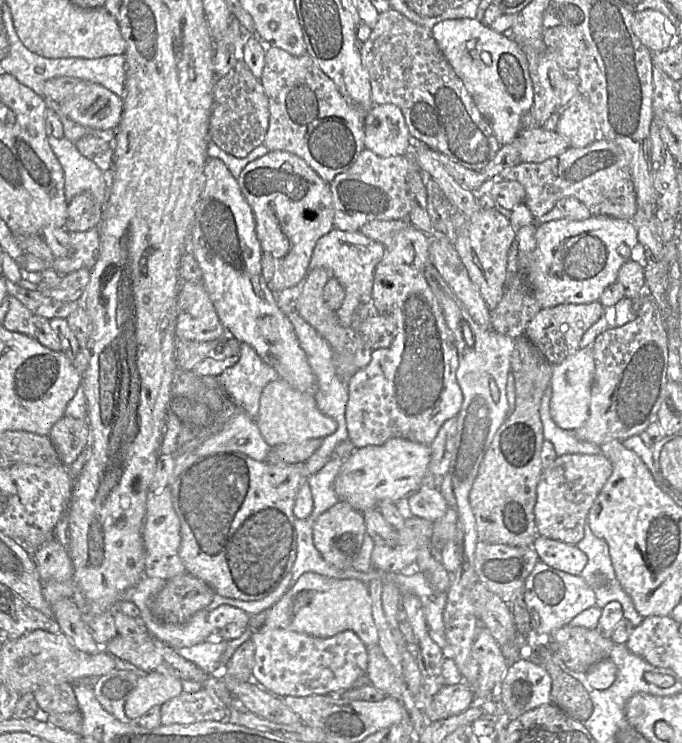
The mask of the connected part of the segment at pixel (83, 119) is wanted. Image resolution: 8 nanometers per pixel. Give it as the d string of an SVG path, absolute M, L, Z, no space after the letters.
M90 82L78 83L73 93L60 103L61 111L72 121L93 130L115 131L123 113L123 99L105 87Z

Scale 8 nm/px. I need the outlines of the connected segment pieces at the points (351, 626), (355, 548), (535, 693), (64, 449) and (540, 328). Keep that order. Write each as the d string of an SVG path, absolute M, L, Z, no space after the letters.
M308 572L302 574L293 584L293 586L282 596L282 598L276 602L272 607L269 609L260 612L259 614L256 614L250 618L250 623L248 625L247 630L242 634L244 635L248 630L251 631L257 631L259 629L286 629L286 630L291 630L299 633L304 633L308 634L314 637L320 637L320 638L327 638L336 635L337 633L343 632L345 630L351 630L355 632L358 637L362 640L362 642L367 646L367 647L372 647L373 645L376 645L378 643L378 631L373 619L372 615L372 603L371 603L371 598L368 593L367 586L357 580L357 579L337 579L337 578L329 578L317 573L313 572Z
M341 500L313 520L312 532L314 546L322 558L339 570L352 567L367 534L362 513Z
M520 658L508 666L498 688L497 696L503 702L509 719L517 718L530 710L550 703L550 676L541 665L525 659Z
M65 415L53 425L48 438L54 445L62 464L70 467L90 444L88 421Z
M599 303L561 304L550 308L541 308L528 323L524 336L541 352L545 359L555 365L580 349L583 334L605 313L606 308Z

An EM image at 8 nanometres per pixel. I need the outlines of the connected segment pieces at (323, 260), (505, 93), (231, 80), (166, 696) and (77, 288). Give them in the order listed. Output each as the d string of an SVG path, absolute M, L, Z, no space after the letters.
M334 227L317 241L308 270L324 268L330 271L332 278L335 278L345 290L345 298L335 311L342 325L352 327L360 306L372 300L375 271L385 254L386 247L383 244L366 237L361 231L347 232Z
M478 19L443 20L431 32L445 59L490 123L499 144L513 142L522 132L522 117L530 110L534 95L528 60L521 47Z
M241 59L223 77L216 78L209 120L209 140L226 153L246 157L263 144L269 125L269 102L258 79Z
M162 673L140 674L126 700L125 714L130 719L138 719L154 706L160 706L181 693L182 680L177 677Z
M82 268L65 274L55 287L38 286L36 290L61 302L78 302L90 280L90 269Z

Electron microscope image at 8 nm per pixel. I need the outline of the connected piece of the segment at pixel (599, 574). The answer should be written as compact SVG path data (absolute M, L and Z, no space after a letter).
M586 523L584 537L576 546L588 558L580 577L594 591L595 607L603 608L611 601L618 602L622 606L624 618L635 626L639 625L644 618L636 611L631 598L616 579L607 543L596 537Z

